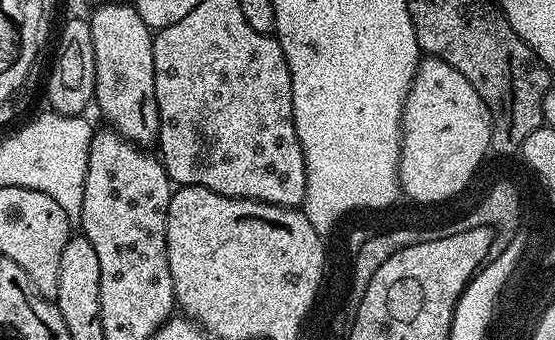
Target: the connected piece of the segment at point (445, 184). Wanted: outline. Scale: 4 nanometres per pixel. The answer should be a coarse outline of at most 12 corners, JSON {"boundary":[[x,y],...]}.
{"boundary":[[422,57],[401,113],[397,181],[445,202],[491,147],[487,104]]}

